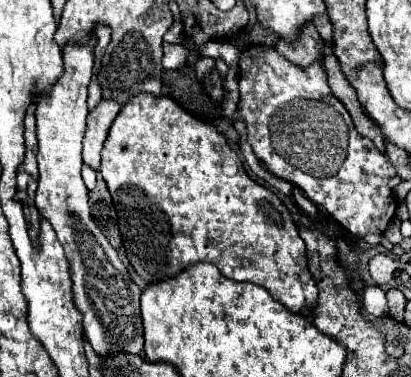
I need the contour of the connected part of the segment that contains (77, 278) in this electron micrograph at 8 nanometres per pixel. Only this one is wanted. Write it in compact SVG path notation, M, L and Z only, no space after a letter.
M92 36L88 44L78 42L66 42L62 46L62 60L64 60L64 72L62 76L52 84L52 88L38 98L36 106L36 138L38 138L38 190L36 192L36 208L44 220L52 224L56 230L56 236L66 252L66 258L70 262L70 278L74 284L74 304L84 316L84 334L88 336L92 348L102 354L136 354L144 356L144 332L142 332L142 320L140 320L140 288L130 278L126 266L120 262L118 252L110 246L106 236L100 232L100 228L94 224L90 216L88 206L88 190L82 182L80 168L82 168L82 138L86 130L86 116L88 116L88 84L92 78L92 66L94 66L94 46L96 38Z

